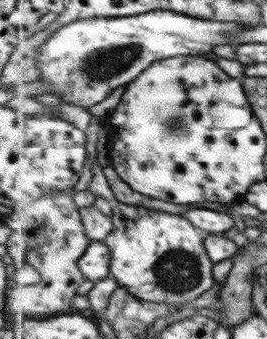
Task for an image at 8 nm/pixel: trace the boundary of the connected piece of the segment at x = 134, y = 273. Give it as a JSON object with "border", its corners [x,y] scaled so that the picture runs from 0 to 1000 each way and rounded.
{"border":[[[453,596],[419,602],[419,622],[434,673],[393,714],[423,746],[419,817],[434,820],[449,847],[476,850],[532,885],[640,900],[700,900],[805,847],[805,773],[790,767],[768,723],[783,687],[745,676],[693,637],[655,628],[566,622],[551,611]]]}

